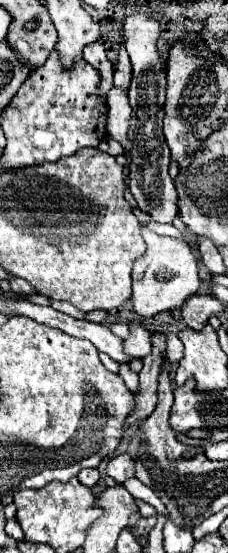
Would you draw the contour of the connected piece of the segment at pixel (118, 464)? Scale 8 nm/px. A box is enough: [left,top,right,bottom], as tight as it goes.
[106,453,136,483]

